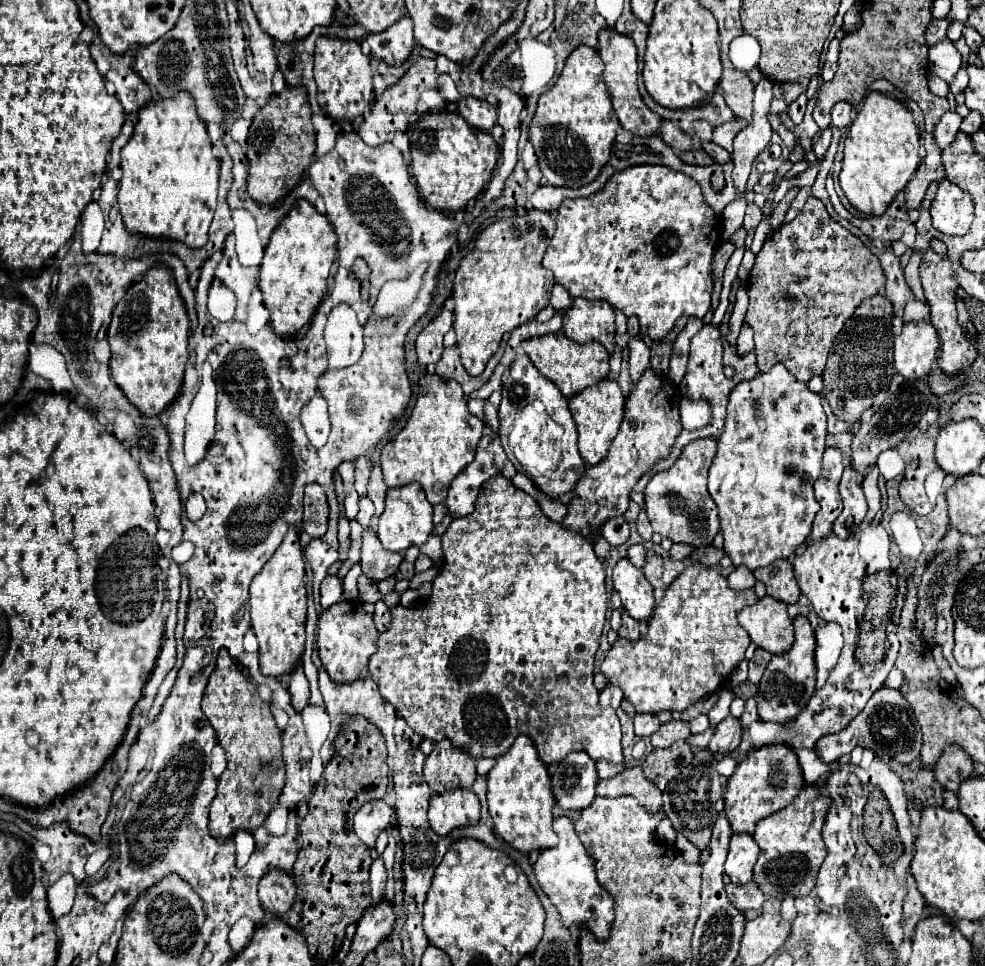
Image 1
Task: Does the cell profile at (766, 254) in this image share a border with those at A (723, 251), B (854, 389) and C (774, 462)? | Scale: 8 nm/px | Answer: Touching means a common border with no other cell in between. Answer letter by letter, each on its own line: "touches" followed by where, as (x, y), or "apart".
A: apart
B: touches (843, 327)
C: touches (786, 369)

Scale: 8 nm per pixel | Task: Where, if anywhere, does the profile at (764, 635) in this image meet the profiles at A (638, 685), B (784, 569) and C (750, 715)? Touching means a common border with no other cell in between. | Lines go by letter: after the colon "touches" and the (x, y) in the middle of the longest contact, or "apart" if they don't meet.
A: touches (740, 623)
B: touches (776, 599)
C: apart

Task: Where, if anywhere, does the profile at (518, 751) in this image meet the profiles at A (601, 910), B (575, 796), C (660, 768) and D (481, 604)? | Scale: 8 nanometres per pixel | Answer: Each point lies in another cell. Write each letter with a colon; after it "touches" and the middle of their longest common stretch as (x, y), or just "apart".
A: touches (555, 833)
B: touches (551, 789)
C: apart
D: touches (533, 745)

